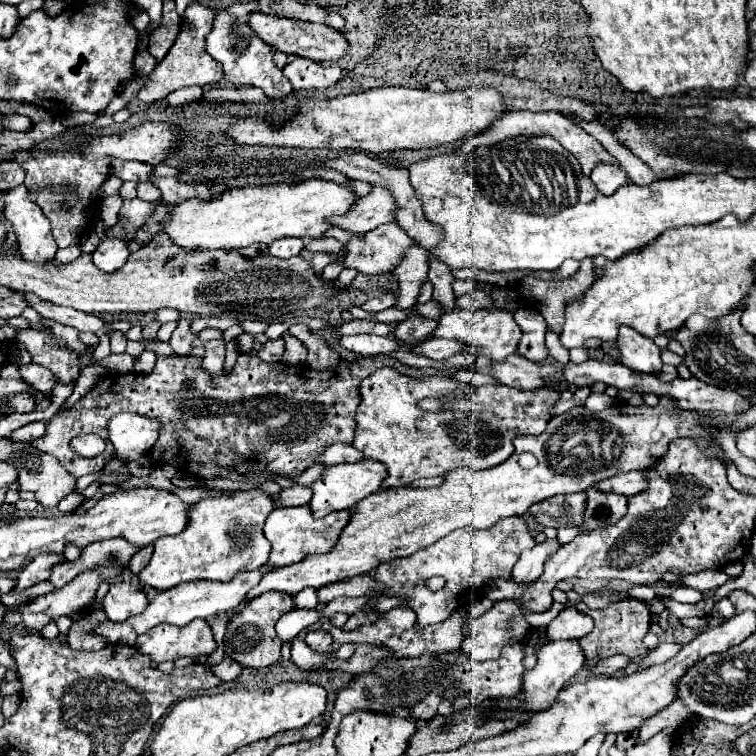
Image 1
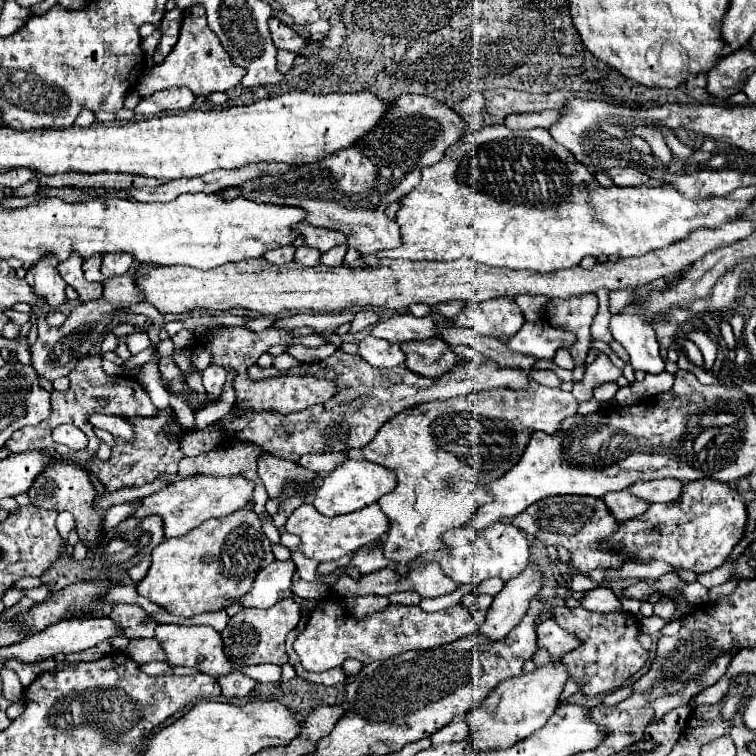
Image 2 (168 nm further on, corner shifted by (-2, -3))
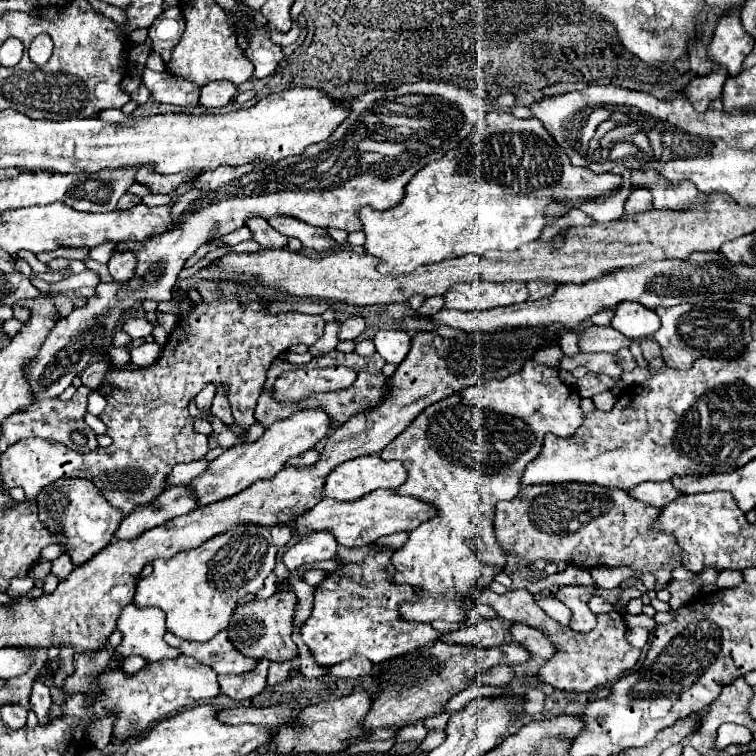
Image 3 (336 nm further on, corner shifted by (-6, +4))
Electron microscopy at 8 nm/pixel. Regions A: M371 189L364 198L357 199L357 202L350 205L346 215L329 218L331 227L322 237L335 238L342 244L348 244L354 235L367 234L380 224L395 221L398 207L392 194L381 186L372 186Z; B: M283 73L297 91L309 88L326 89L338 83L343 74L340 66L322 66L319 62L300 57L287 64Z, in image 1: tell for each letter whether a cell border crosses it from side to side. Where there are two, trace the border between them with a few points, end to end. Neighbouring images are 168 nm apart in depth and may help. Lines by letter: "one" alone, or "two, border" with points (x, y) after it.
A: two, border (331, 226), (341, 227), (346, 231), (361, 234)
B: one

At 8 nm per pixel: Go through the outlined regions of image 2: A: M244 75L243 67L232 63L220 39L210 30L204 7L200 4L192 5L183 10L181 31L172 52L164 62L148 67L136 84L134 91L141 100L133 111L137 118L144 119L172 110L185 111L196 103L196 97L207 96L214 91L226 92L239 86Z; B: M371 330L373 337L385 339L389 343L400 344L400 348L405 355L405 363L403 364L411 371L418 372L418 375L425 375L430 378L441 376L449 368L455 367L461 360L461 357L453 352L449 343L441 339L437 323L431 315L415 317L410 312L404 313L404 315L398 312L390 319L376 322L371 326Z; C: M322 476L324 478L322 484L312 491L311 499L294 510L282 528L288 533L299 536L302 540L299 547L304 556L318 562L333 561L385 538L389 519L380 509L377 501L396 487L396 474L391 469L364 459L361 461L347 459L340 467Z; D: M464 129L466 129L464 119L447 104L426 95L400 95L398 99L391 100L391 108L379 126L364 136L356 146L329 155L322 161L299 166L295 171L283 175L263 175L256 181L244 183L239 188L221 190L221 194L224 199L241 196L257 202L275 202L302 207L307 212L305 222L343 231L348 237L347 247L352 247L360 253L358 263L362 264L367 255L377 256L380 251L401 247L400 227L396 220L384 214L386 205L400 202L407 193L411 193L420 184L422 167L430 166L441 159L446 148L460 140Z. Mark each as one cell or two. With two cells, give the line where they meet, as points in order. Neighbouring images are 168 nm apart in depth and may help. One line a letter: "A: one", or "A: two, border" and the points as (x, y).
A: two, border (195, 97), (185, 86), (174, 86), (157, 90), (141, 99)
B: two, border (438, 336), (405, 340), (400, 344)
C: two, border (310, 500), (310, 503), (321, 514), (326, 516), (352, 512), (373, 502), (376, 503)
D: one

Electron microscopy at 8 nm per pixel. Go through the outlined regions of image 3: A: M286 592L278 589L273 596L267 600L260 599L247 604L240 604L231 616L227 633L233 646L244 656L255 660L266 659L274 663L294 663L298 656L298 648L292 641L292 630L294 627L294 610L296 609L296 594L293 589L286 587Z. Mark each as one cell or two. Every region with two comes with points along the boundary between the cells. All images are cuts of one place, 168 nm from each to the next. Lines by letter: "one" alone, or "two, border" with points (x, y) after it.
A: one

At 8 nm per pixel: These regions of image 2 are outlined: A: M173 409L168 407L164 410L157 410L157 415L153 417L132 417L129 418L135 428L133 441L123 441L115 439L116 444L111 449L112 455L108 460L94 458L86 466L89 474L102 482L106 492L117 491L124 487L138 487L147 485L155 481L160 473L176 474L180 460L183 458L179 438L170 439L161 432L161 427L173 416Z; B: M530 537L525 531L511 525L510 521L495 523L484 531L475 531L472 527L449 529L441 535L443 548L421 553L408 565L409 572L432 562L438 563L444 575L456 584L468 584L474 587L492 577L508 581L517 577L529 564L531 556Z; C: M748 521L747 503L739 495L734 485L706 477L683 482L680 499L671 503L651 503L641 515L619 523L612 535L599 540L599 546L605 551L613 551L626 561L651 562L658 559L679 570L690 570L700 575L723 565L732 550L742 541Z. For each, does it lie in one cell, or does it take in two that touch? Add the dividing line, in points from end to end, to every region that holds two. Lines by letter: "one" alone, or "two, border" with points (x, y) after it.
A: one
B: one
C: one

